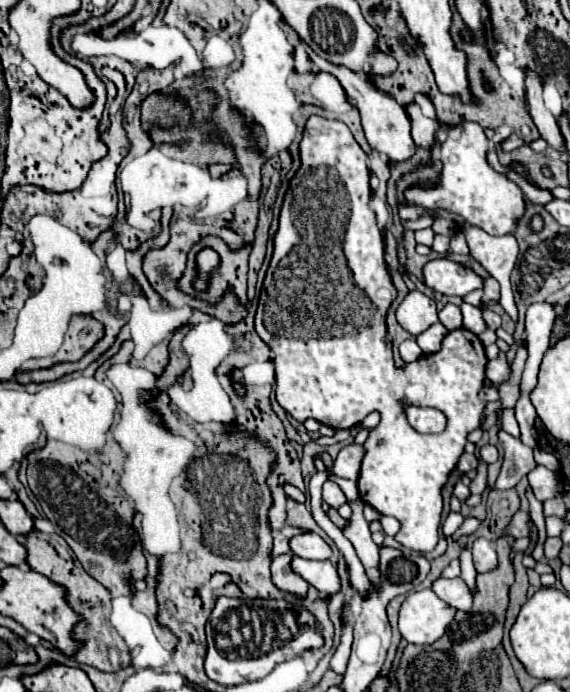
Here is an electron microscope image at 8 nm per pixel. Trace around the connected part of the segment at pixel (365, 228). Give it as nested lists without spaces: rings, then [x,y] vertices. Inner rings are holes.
[[[310,116],[306,130],[304,130],[304,138],[300,142],[300,156],[302,156],[302,166],[296,172],[296,176],[290,182],[290,190],[286,192],[284,204],[282,204],[282,212],[280,212],[280,228],[276,232],[274,238],[274,256],[270,262],[270,268],[266,272],[266,280],[264,280],[264,288],[260,292],[260,302],[258,302],[258,312],[256,312],[256,332],[258,336],[272,348],[272,352],[276,354],[274,358],[274,366],[276,366],[276,400],[278,404],[298,422],[304,422],[308,418],[314,418],[326,426],[332,428],[352,428],[358,426],[360,420],[364,420],[370,412],[378,410],[382,420],[380,424],[370,432],[368,440],[366,440],[366,456],[362,460],[362,472],[358,478],[358,488],[360,488],[360,496],[362,502],[374,506],[380,514],[388,514],[394,516],[402,522],[400,532],[394,536],[396,542],[400,542],[404,548],[414,550],[418,554],[426,554],[430,550],[436,548],[438,544],[438,528],[440,528],[440,518],[442,518],[442,488],[448,482],[448,476],[452,474],[452,470],[458,464],[458,458],[464,452],[464,446],[468,442],[468,434],[472,430],[476,430],[480,426],[480,416],[484,412],[486,402],[478,398],[478,392],[484,386],[486,380],[486,354],[484,354],[484,346],[480,342],[480,338],[466,330],[466,328],[458,328],[448,332],[448,336],[442,340],[441,348],[438,352],[420,357],[418,360],[404,366],[404,368],[396,368],[394,366],[394,356],[392,356],[392,344],[386,336],[386,312],[390,308],[390,304],[396,298],[396,288],[392,283],[392,278],[385,266],[384,260],[384,241],[380,228],[376,226],[376,214],[370,208],[370,170],[368,170],[368,160],[364,150],[360,148],[360,144],[354,140],[354,136],[350,134],[350,130],[346,130],[346,126],[342,126],[342,122],[338,120],[328,120],[322,116]],[[338,246],[338,254],[340,256],[330,256],[332,250],[336,250]],[[406,406],[432,406],[438,408],[446,414],[448,418],[448,426],[444,432],[440,434],[420,434],[416,432],[408,420],[406,420]]]

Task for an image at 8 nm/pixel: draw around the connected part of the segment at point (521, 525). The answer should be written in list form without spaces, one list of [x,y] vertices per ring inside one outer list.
[[[518,512],[518,514],[512,518],[512,522],[510,522],[510,526],[508,526],[508,532],[510,532],[512,536],[528,536],[528,532],[530,532],[528,522],[530,522],[528,512]]]

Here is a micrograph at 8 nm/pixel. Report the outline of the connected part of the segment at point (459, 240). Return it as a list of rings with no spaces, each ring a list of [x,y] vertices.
[[[458,231],[451,236],[449,250],[456,254],[469,254],[469,247],[462,231]]]

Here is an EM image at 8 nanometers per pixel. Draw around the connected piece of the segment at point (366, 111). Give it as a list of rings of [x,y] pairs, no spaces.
[[[306,46],[306,50],[308,50],[312,62],[320,70],[334,74],[338,78],[338,82],[342,84],[346,96],[354,98],[358,102],[358,110],[360,110],[360,116],[362,116],[362,128],[366,132],[366,140],[368,140],[370,148],[374,148],[382,156],[388,156],[390,164],[400,164],[400,162],[410,160],[416,152],[416,144],[414,144],[412,134],[410,134],[410,118],[408,118],[404,106],[400,106],[386,92],[378,90],[372,82],[366,82],[366,78],[358,78],[358,74],[350,74],[350,70],[334,70],[334,66],[330,66],[330,62],[326,62],[324,58],[318,58],[308,46]]]

